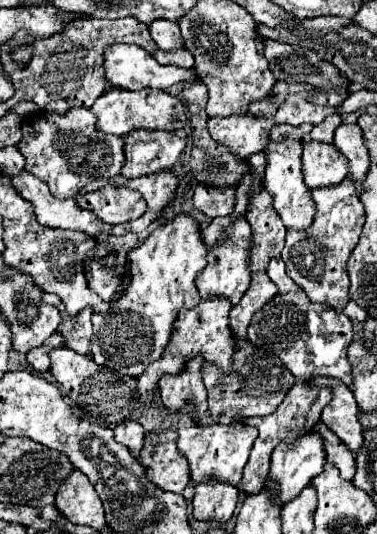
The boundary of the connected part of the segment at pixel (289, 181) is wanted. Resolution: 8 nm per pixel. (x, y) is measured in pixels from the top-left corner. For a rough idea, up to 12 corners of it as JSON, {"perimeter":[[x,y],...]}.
{"perimeter":[[332,113],[304,137],[268,141],[264,187],[286,227],[314,221],[302,179],[302,147],[332,143]]}

